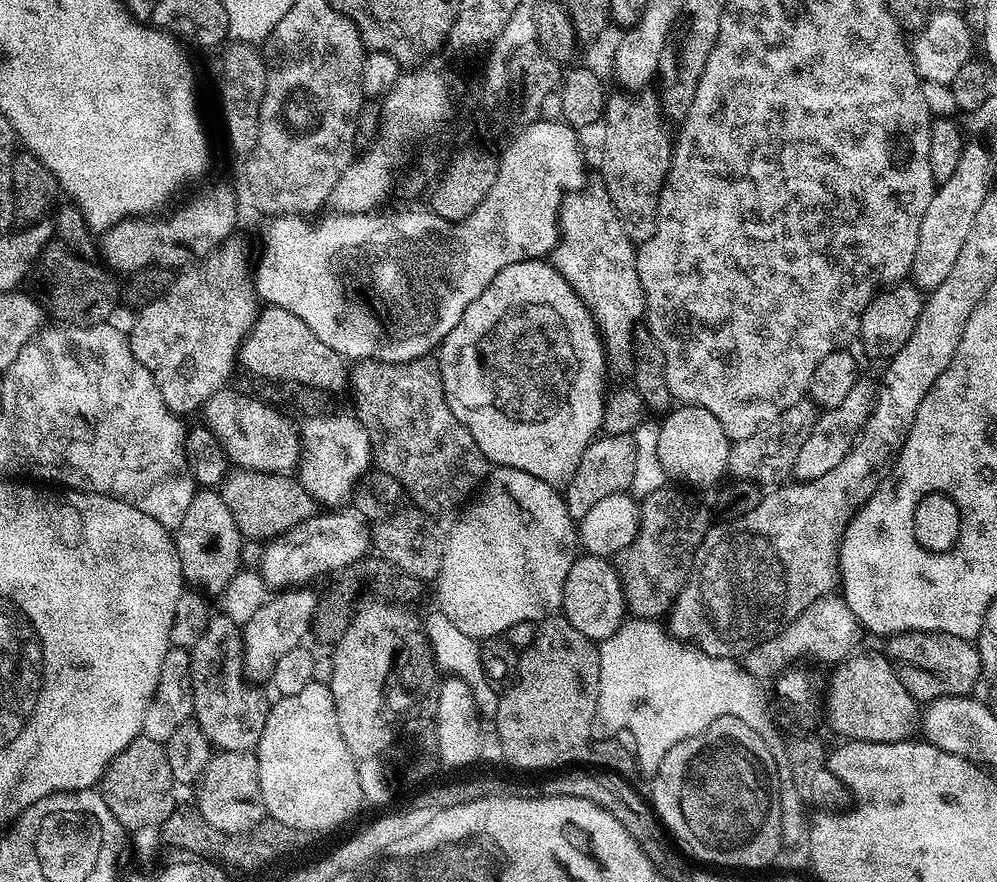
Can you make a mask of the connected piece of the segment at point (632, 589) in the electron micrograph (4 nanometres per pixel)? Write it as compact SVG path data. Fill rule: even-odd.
M665 486L641 501L638 534L618 557L626 608L633 617L656 620L671 612L672 603L688 581L696 548L708 533L710 519L707 506L687 493L684 488Z

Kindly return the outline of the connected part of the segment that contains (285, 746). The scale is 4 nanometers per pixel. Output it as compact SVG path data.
M310 683L298 694L280 696L271 705L262 732L260 744L255 749L260 771L260 785L264 799L264 811L271 819L286 822L298 830L313 834L328 832L344 824L365 803L362 786L358 786L356 757L346 750L342 742L342 730L338 730L338 714L334 710L334 698L327 684Z

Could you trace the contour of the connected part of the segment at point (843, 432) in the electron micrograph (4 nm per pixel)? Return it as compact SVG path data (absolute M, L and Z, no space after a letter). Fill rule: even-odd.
M864 378L857 379L854 390L850 390L849 396L842 403L833 408L825 408L817 415L814 430L810 434L810 438L806 438L806 443L794 462L792 476L797 481L822 478L822 474L834 470L834 466L838 466L838 462L842 462L842 458L846 458L846 454L850 454L860 427L864 425L866 418L872 412L872 404L876 400L876 389L877 385L873 381L871 384Z

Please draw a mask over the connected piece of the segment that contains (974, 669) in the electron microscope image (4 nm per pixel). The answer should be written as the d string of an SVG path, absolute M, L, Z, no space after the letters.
M900 632L891 637L890 644L892 669L898 674L902 686L906 686L916 700L931 702L947 696L966 696L975 693L976 683L981 683L980 655L972 640L963 640L945 632Z

